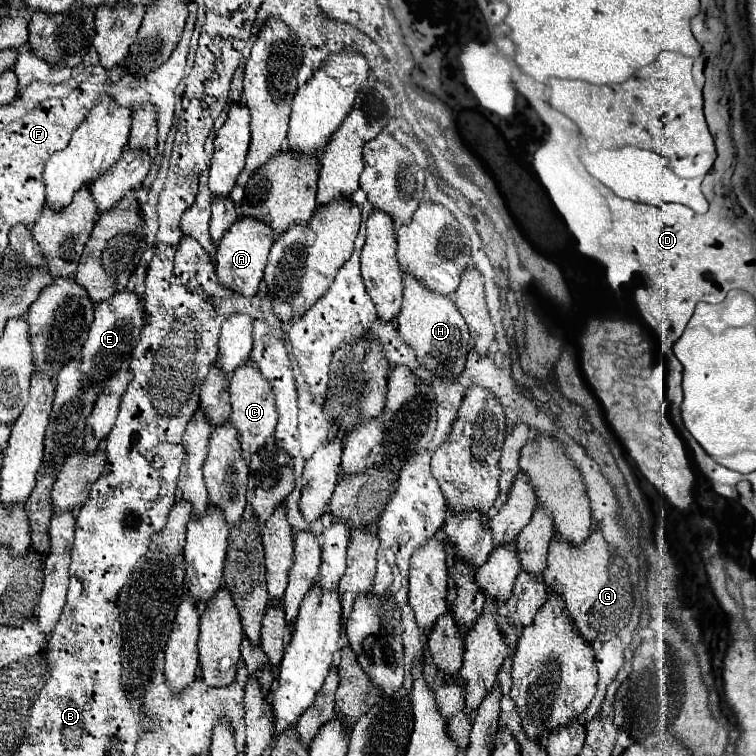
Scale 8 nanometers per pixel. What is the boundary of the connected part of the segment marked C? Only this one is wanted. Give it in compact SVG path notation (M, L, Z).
M249 357L243 363L243 367L233 371L229 393L231 393L231 407L233 407L231 421L233 421L233 425L237 427L237 431L241 435L243 453L249 455L249 453L261 449L265 445L265 441L275 431L277 409L275 409L275 399L273 399L273 387L269 387L269 381L265 377L261 377L261 371L257 371L257 365Z

